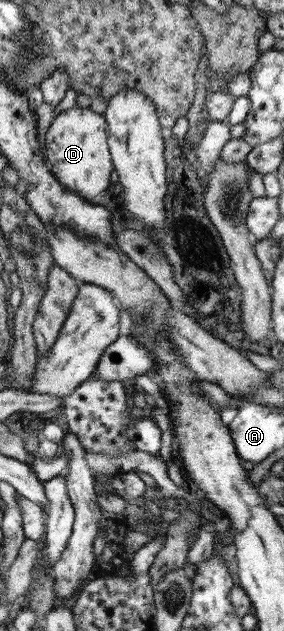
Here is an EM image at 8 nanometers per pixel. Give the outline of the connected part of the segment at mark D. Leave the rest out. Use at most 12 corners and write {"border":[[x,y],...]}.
{"border":[[61,111],[42,135],[44,165],[90,202],[112,164],[102,114]]}

